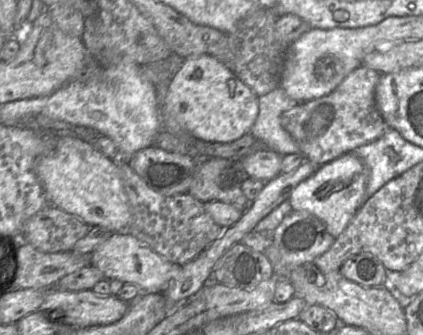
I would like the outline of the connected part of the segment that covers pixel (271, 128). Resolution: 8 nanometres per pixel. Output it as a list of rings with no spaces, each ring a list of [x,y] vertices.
[[[282,87],[258,96],[259,113],[249,133],[261,140],[268,150],[285,155],[300,153],[299,147],[281,125],[281,114],[300,102],[287,95]]]

